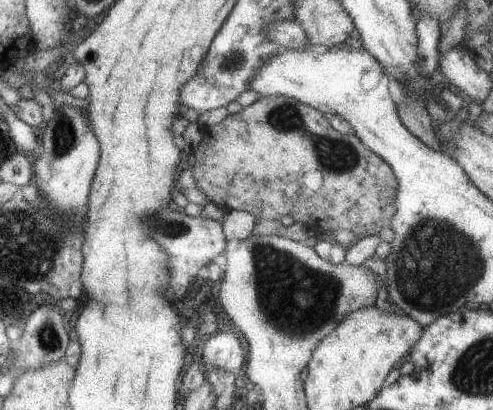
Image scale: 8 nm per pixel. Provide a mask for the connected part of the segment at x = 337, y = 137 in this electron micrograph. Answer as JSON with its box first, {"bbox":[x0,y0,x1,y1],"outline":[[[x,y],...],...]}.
{"bbox":[193,95,398,238],"outline":[[[273,95],[270,97],[261,97],[252,105],[244,107],[239,113],[228,114],[228,117],[214,126],[202,126],[202,139],[195,152],[195,164],[193,176],[197,183],[197,188],[206,196],[208,202],[213,202],[223,211],[247,211],[257,219],[279,220],[282,216],[291,216],[295,223],[307,224],[319,232],[327,230],[344,230],[353,232],[357,238],[365,238],[371,234],[380,235],[383,228],[391,228],[394,214],[396,213],[396,192],[398,189],[398,180],[394,175],[393,169],[380,156],[377,156],[372,150],[365,148],[365,145],[355,134],[344,135],[337,132],[328,121],[326,114],[312,106],[303,104],[298,100]]]}

